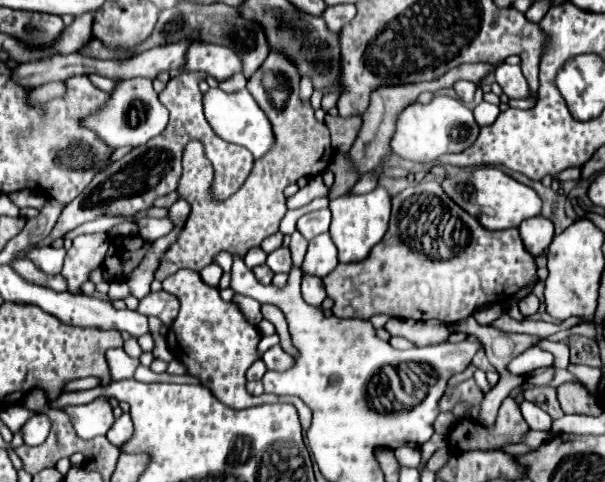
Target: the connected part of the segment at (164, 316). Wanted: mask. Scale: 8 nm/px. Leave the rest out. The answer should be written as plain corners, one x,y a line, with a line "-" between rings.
158,291
158,293
150,293
148,297
144,297
140,301
138,311
142,315
154,315
158,317
166,327
172,325
172,321
176,319
180,308
180,303
174,295
166,293
166,291

